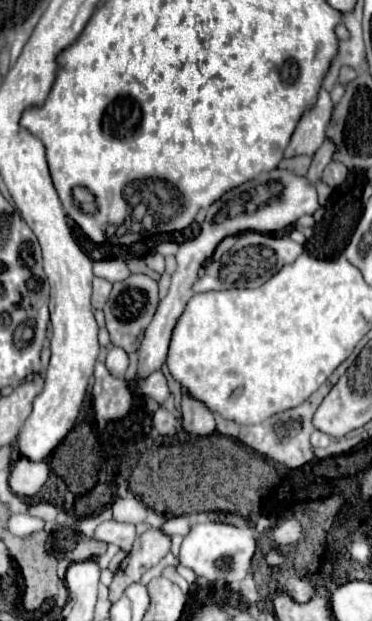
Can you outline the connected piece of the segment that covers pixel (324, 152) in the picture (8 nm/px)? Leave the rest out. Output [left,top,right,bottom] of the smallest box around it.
[306,138,338,184]

